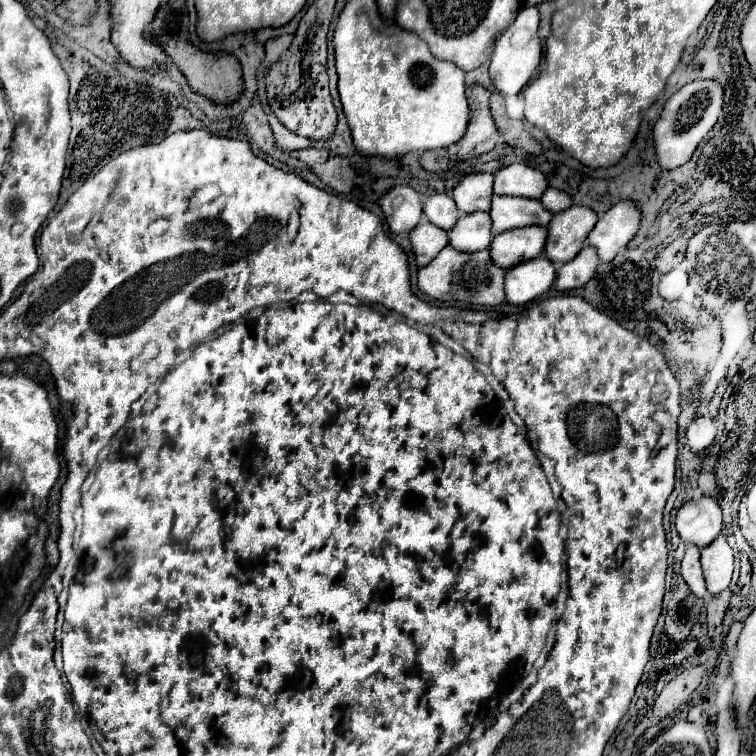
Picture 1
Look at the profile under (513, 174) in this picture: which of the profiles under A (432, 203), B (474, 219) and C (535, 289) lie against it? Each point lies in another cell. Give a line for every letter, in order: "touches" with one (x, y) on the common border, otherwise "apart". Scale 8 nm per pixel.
A: apart
B: apart
C: apart

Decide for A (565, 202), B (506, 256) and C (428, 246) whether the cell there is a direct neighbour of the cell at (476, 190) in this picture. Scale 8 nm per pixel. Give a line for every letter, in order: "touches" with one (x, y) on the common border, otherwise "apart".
A: apart
B: apart
C: apart

